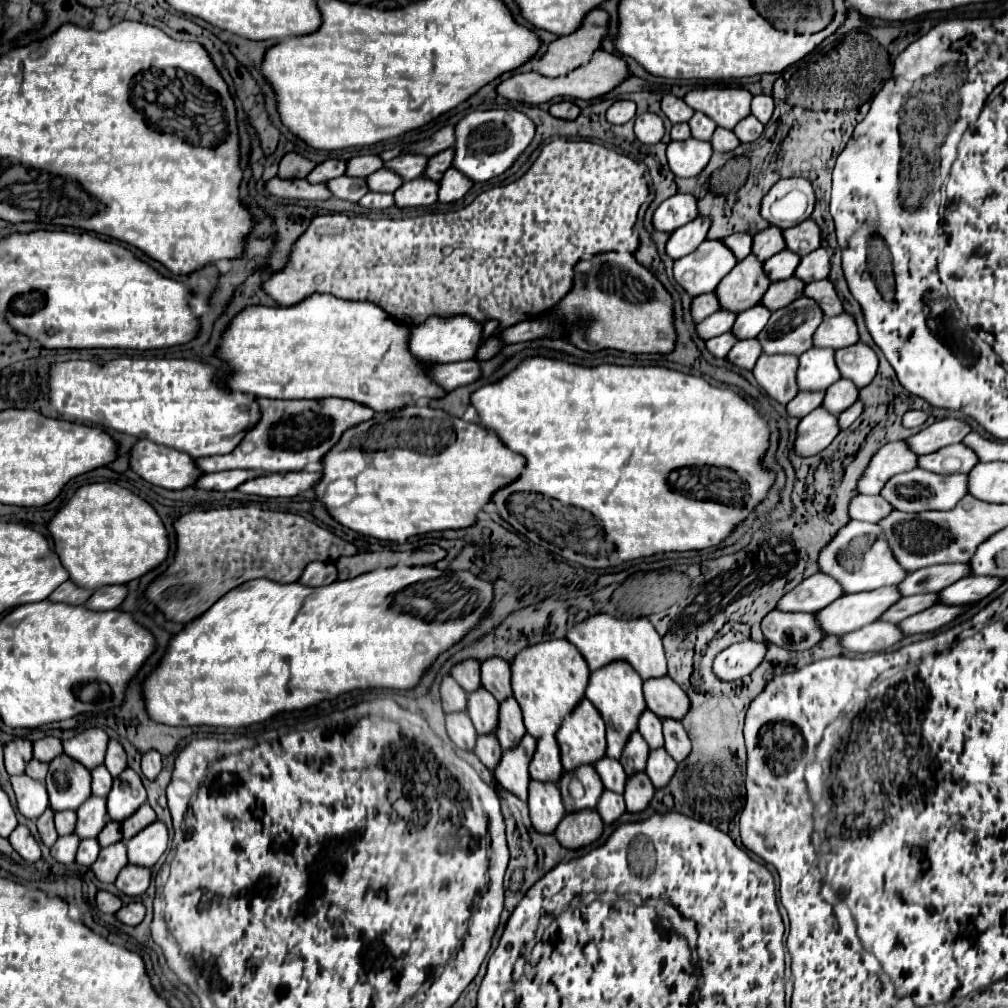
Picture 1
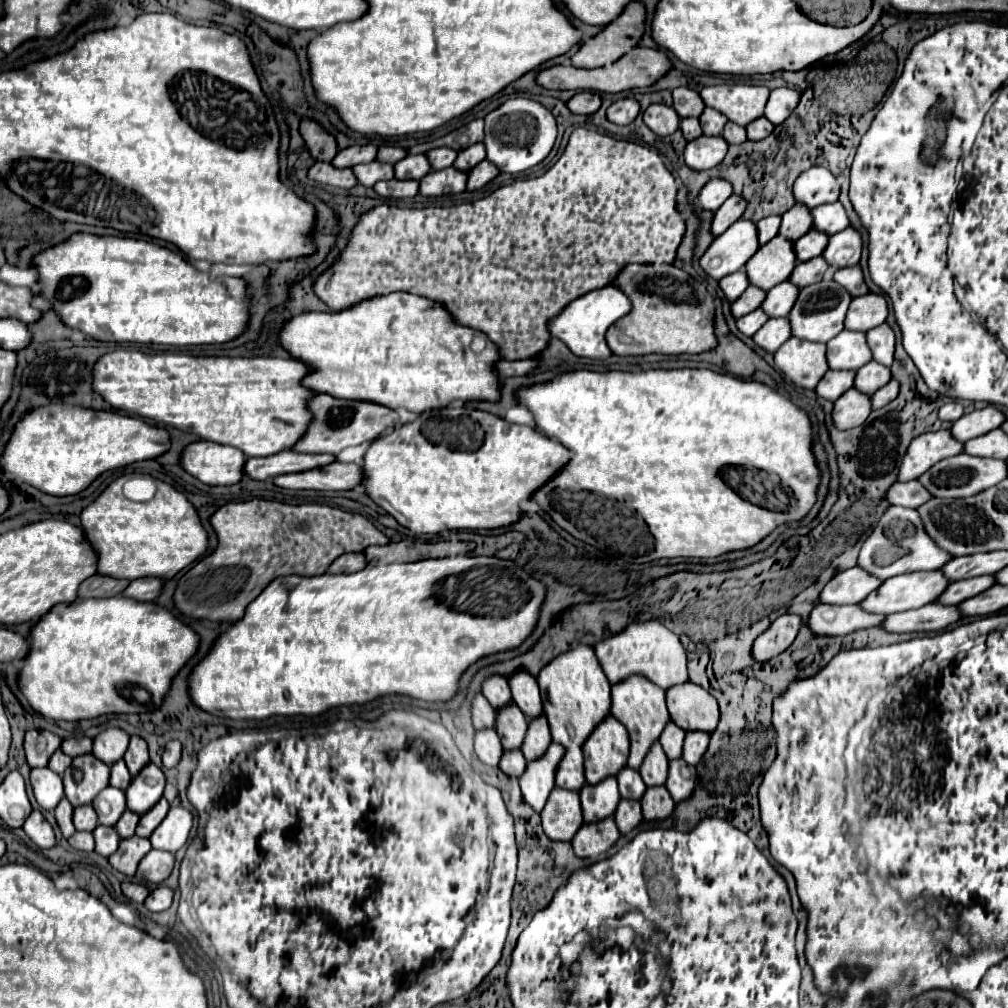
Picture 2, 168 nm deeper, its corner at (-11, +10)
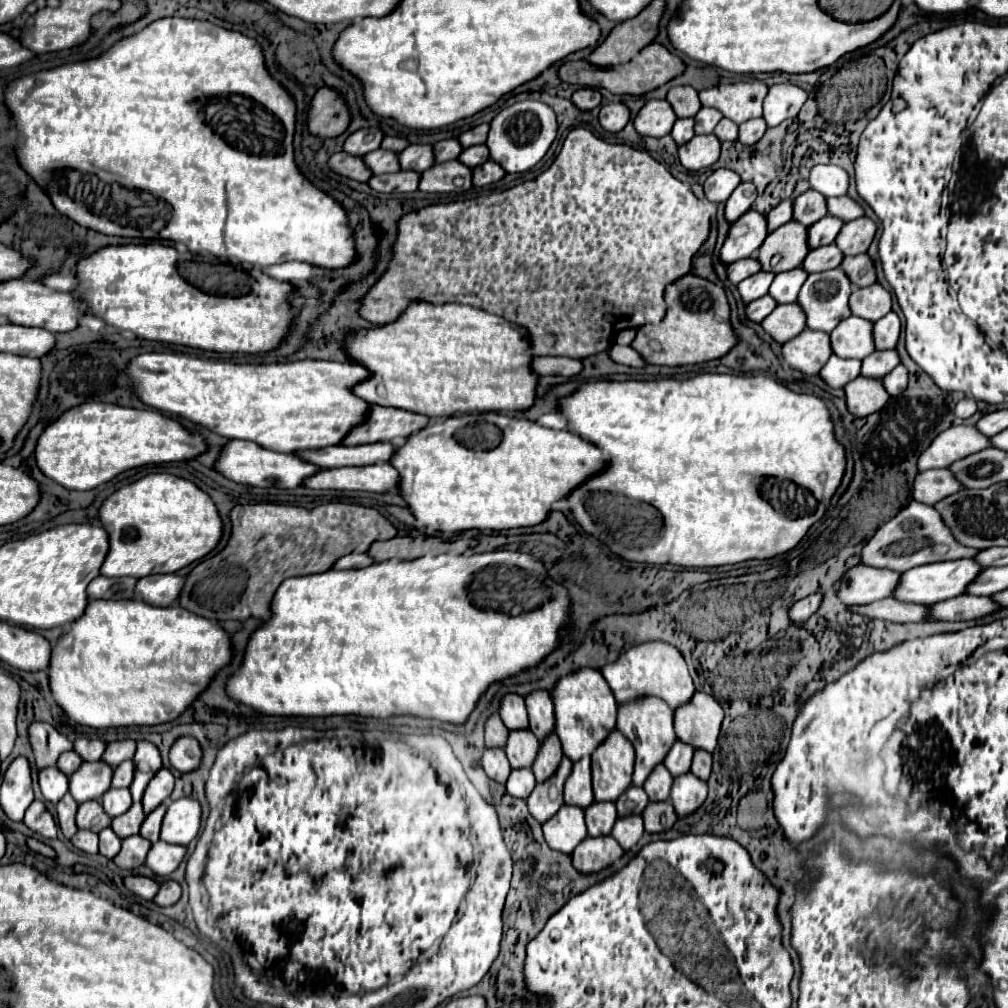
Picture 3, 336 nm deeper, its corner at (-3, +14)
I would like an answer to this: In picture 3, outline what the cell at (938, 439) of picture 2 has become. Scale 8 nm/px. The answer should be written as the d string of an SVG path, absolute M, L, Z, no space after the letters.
M955 425L941 431L931 441L931 445L917 457L917 469L941 469L951 465L951 461L977 453L985 447L989 447L989 437L983 437L983 433L979 433L973 427Z

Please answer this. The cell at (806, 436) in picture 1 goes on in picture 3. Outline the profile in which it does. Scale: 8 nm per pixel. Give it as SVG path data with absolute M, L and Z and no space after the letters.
M857 377L845 387L845 403L847 411L853 417L867 417L875 411L879 411L887 403L889 395L883 389L881 381Z

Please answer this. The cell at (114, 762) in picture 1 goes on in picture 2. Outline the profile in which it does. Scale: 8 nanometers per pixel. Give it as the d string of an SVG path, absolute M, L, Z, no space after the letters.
M131 737L129 749L125 753L125 763L131 771L131 775L135 777L135 773L139 769L143 769L143 765L149 763L149 751L147 751L147 743L141 737Z

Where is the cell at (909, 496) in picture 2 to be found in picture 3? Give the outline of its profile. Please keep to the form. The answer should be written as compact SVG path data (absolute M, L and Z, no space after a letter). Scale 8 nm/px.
M931 469L931 471L923 471L913 479L911 485L911 497L919 503L925 505L933 505L935 501L941 501L943 497L957 493L959 489L963 489L955 477L951 477L951 473L947 473L947 469Z

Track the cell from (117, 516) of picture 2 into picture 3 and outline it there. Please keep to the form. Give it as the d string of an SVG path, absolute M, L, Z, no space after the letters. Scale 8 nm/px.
M149 473L141 481L121 487L103 501L97 517L109 535L109 553L101 565L101 575L105 577L129 575L139 579L151 573L175 573L213 551L223 533L223 523L209 495L191 481L169 473Z

